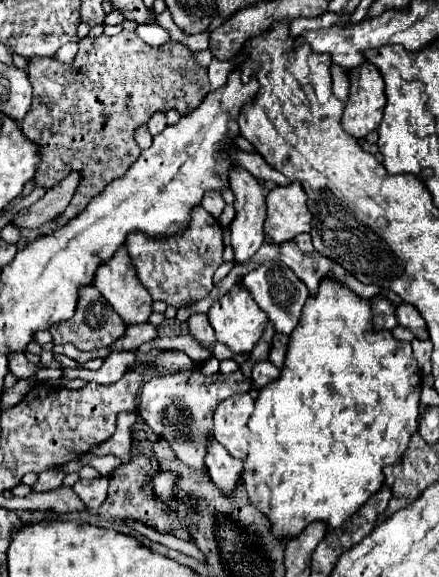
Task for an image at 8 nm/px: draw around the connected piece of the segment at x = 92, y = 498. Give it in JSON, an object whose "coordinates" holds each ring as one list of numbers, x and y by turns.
{"coordinates":[[107,477,101,479,79,479,73,485,73,491,79,495,79,499,85,503,89,509,99,509,101,503,107,499]]}

